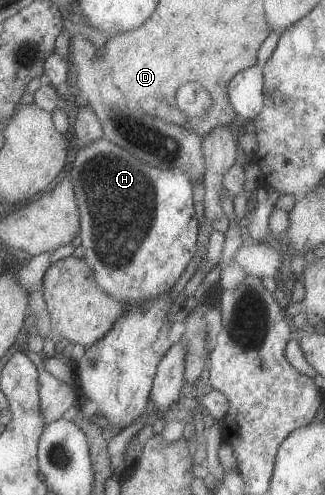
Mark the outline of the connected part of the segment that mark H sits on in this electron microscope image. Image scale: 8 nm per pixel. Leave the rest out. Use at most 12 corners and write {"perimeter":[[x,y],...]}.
{"perimeter":[[104,137],[70,178],[84,259],[124,305],[197,250],[193,182]]}

